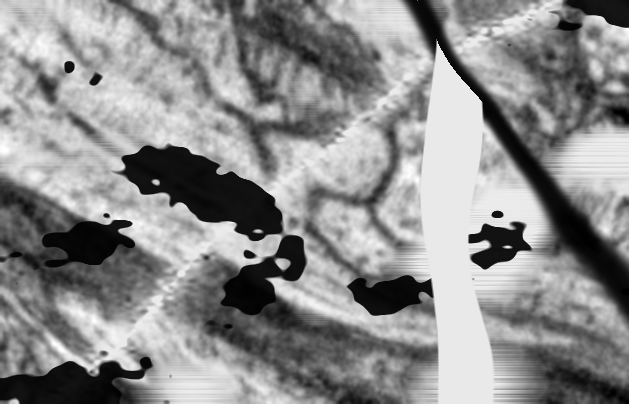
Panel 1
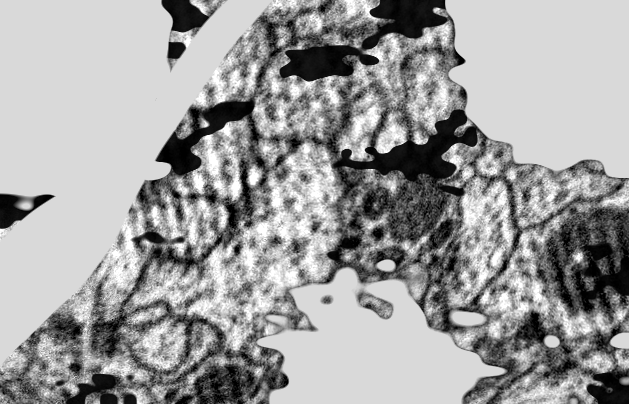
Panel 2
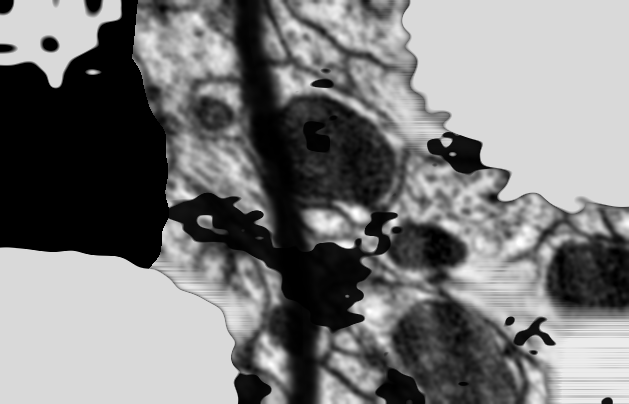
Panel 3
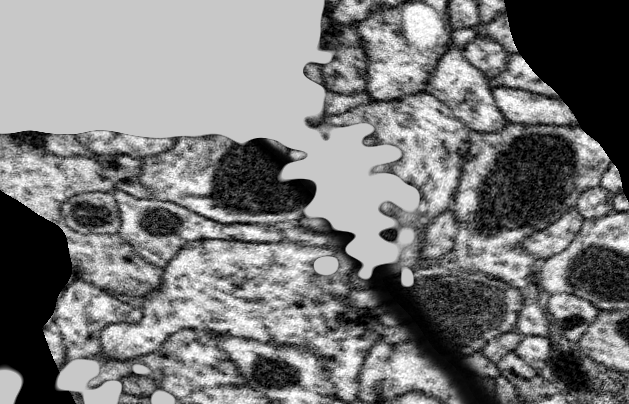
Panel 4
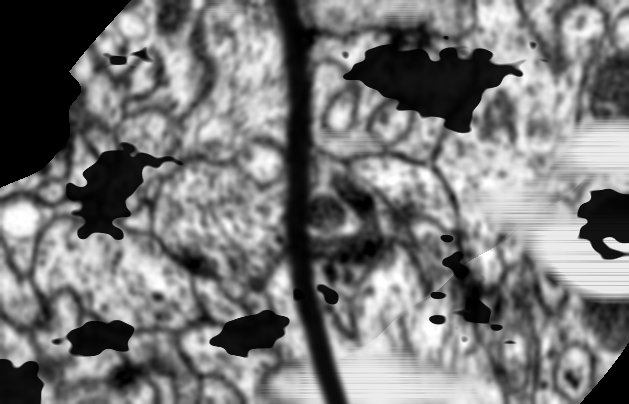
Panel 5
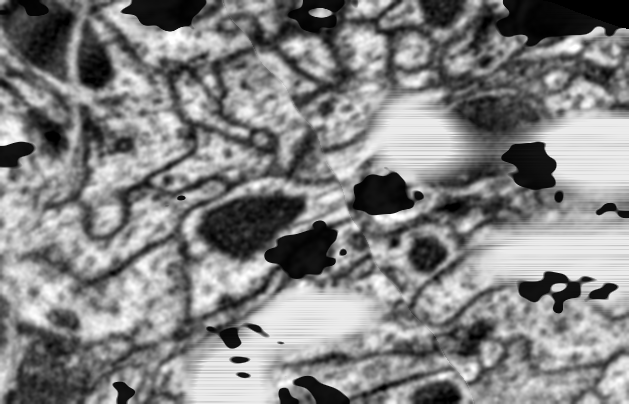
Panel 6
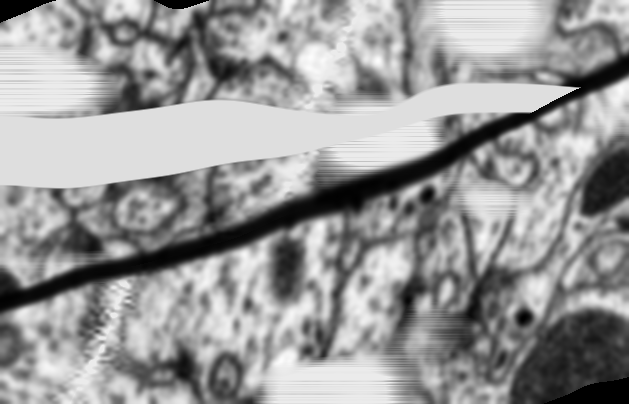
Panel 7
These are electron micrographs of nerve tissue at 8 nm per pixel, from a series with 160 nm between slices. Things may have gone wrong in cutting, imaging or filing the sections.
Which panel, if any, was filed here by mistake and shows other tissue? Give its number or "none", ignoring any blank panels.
1

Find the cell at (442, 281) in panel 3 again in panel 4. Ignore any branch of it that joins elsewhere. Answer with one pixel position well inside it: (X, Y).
(553, 240)

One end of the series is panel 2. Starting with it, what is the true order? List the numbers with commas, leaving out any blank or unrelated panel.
2, 5, 7, 4, 3, 6

